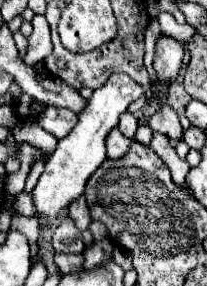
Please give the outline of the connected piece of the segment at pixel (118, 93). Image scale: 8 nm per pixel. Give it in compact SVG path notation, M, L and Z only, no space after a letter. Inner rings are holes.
M111 74L109 80L93 92L93 96L87 102L87 108L79 114L77 126L59 140L55 152L45 162L45 172L41 174L37 186L31 192L37 218L39 218L39 232L45 234L45 230L51 226L53 220L59 218L63 208L69 208L73 200L77 200L87 184L87 178L103 164L105 156L105 138L113 126L117 126L119 116L127 110L127 106L143 96L143 88L129 78L127 74Z

